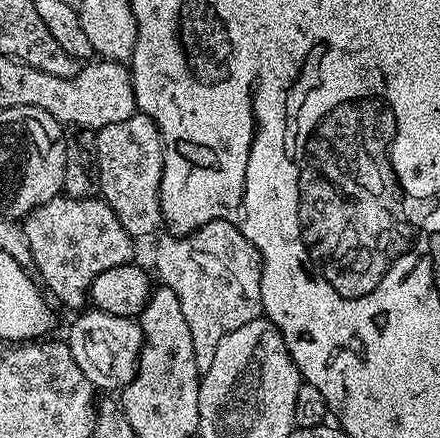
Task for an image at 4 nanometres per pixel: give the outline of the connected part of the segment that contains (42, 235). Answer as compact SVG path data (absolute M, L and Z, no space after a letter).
M61 194L25 216L22 227L26 242L30 242L32 264L40 271L39 279L42 284L44 279L43 287L50 296L52 291L51 299L57 305L83 309L89 303L96 276L102 274L102 270L110 270L133 259L134 237L122 226L103 198L77 198Z

